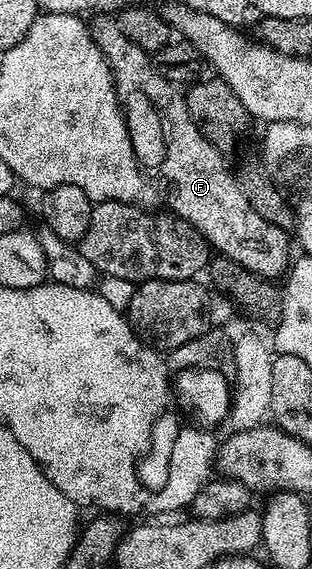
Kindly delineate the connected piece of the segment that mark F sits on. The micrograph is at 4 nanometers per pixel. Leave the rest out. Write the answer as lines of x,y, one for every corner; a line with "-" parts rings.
116,17
94,18
97,19
91,22
91,33
113,73
113,86
117,89
117,101
121,103
138,167
154,170
166,182
168,209
194,226
220,257
235,260
235,264
260,278
280,279
291,265
290,235
263,220
263,216
247,204
240,181
225,163
226,157
201,135
187,108
184,93
159,76
150,51
131,44
131,40
119,32

